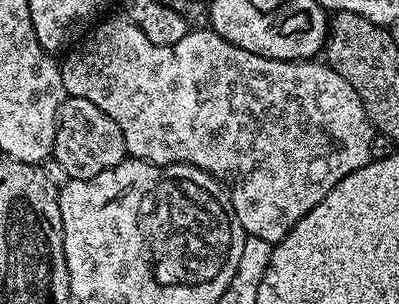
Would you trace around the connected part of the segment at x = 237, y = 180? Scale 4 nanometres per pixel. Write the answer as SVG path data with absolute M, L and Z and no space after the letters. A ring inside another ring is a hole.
M120 20L103 23L101 21L80 44L64 54L65 61L60 62L60 67L66 94L95 103L95 107L99 107L103 115L111 118L119 127L119 131L123 131L125 151L130 158L150 161L152 165L193 165L221 182L229 194L229 202L233 204L235 215L248 236L258 237L270 243L283 240L295 227L295 223L299 223L299 219L307 215L307 211L323 203L326 195L343 178L369 164L374 156L375 130L367 119L367 111L363 111L359 95L355 95L355 87L351 87L351 83L347 83L347 79L343 79L343 75L339 75L339 71L335 71L327 63L317 59L276 61L270 57L260 57L251 51L243 51L243 47L235 47L227 39L220 37L212 27L204 27L205 29L193 27L187 35L183 35L183 39L179 39L179 43L156 45L151 43L151 39L147 39L147 35L143 35L143 31L139 31L139 27L135 27L133 21Z

